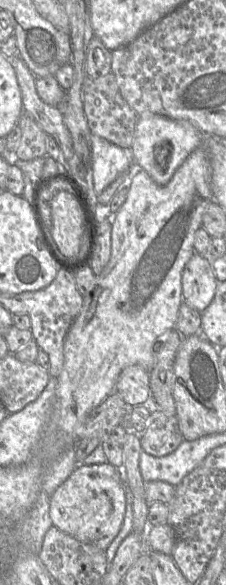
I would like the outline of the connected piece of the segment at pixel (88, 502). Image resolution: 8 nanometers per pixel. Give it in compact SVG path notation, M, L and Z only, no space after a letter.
M108 462L93 465L78 463L50 497L49 515L54 527L105 551L121 530L126 502L126 484L115 466Z

